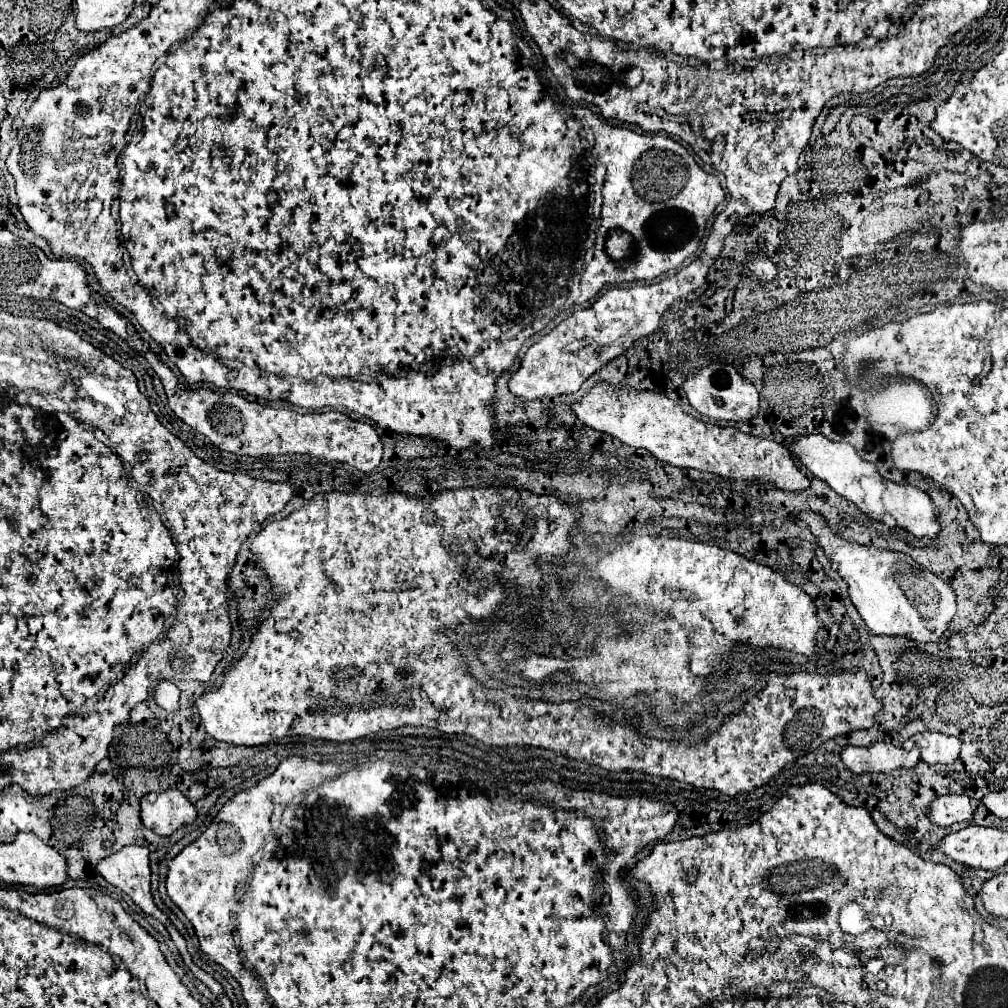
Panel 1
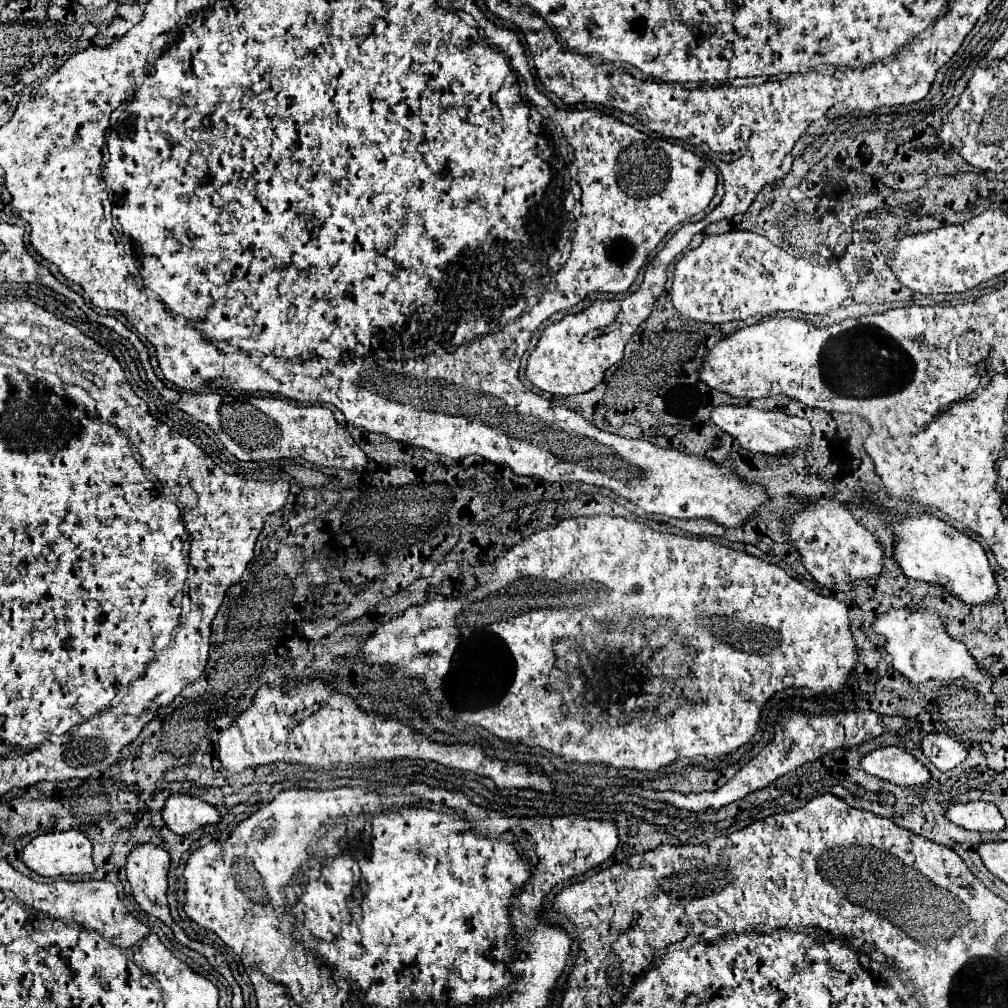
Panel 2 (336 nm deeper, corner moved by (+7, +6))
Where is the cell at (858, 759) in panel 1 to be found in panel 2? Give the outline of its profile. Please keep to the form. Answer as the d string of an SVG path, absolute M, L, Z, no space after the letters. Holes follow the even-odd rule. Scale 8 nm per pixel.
M879 747L867 753L859 763L865 773L891 781L899 787L923 785L931 777L921 761L899 747Z

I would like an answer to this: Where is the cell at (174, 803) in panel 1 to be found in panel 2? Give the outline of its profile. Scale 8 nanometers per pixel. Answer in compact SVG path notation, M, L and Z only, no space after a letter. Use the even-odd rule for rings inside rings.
M185 793L169 795L161 809L161 815L165 825L177 835L187 835L203 825L221 821L213 805Z

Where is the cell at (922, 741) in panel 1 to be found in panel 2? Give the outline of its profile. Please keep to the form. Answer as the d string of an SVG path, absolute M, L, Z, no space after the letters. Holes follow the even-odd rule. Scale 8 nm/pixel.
M937 731L923 735L921 751L939 771L949 771L967 757L967 749L963 745L953 741L947 733Z

